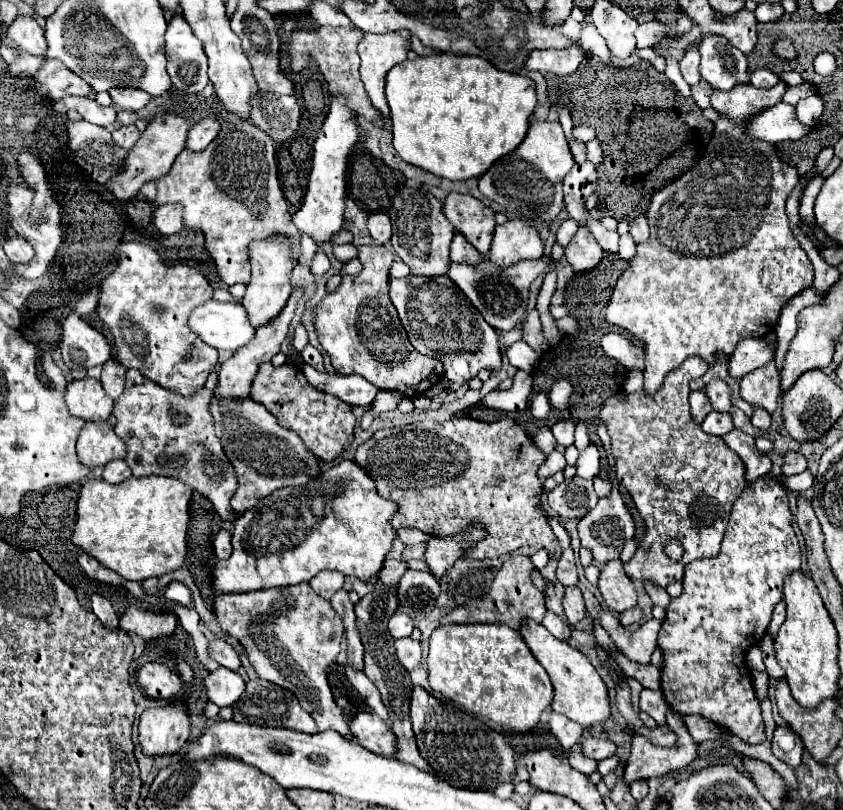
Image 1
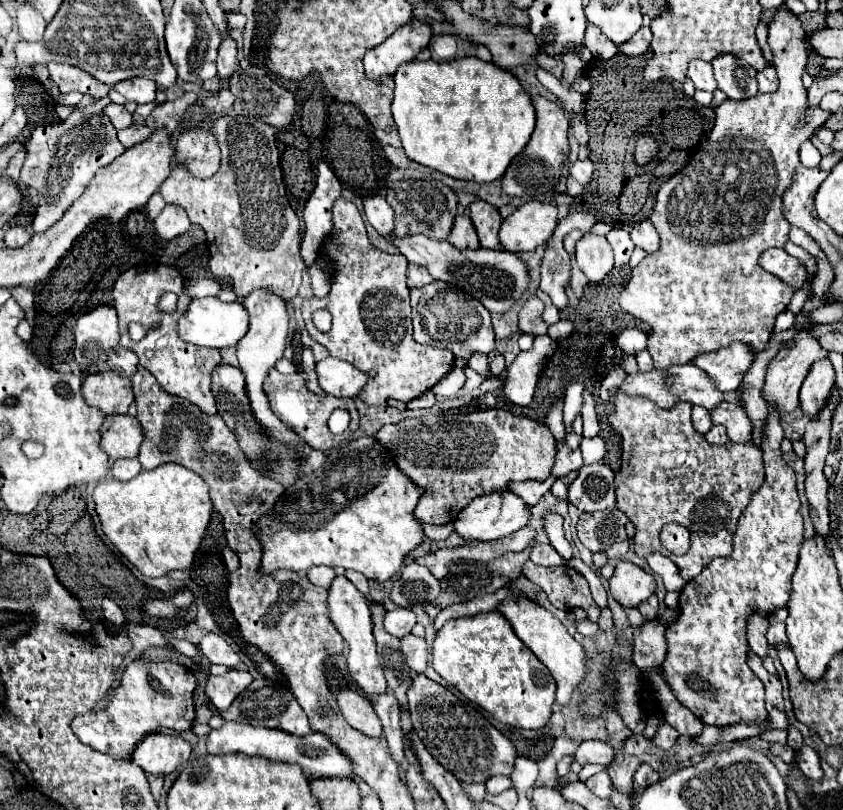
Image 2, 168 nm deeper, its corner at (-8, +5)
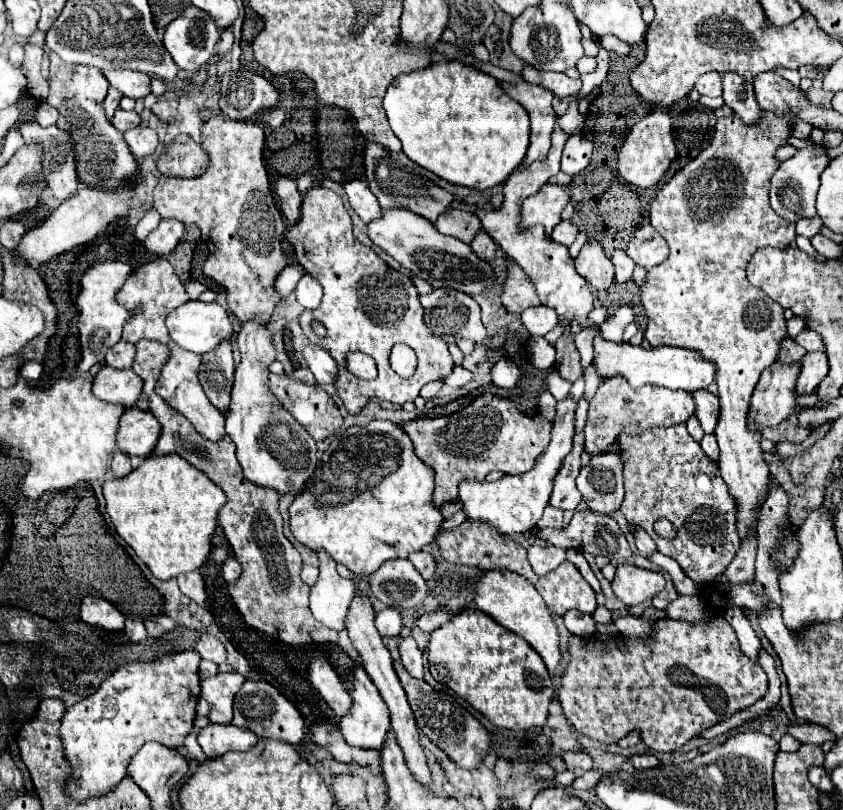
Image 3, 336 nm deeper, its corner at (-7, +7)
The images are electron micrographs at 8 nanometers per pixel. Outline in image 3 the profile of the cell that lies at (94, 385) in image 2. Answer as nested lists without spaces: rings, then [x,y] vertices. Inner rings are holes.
[[[101,367],[99,373],[93,377],[93,393],[101,401],[119,403],[133,407],[141,395],[143,381],[131,369],[119,371],[113,367]]]

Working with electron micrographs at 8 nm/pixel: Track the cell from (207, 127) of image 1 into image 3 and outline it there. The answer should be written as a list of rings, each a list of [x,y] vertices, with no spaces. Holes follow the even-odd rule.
[[[179,135],[159,155],[157,169],[171,177],[199,177],[207,171],[207,153],[189,135]]]

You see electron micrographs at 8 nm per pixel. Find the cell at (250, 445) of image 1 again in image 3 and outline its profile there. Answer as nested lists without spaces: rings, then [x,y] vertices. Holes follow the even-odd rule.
[[[223,341],[215,351],[203,355],[203,365],[199,369],[199,381],[209,397],[209,401],[227,413],[227,403],[231,403],[231,381],[233,381],[233,353],[227,341]]]

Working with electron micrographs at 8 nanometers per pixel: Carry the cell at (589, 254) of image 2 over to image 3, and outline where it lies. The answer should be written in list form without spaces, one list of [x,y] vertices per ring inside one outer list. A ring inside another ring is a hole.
[[[589,241],[581,247],[581,251],[575,259],[575,269],[597,291],[607,289],[615,277],[613,275],[613,263],[605,255],[603,247],[597,241]]]

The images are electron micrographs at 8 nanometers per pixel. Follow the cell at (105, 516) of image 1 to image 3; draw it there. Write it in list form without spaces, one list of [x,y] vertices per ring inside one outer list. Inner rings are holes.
[[[177,455],[147,457],[127,477],[105,481],[103,497],[115,531],[157,579],[173,579],[205,563],[217,513],[225,505],[225,493],[205,473]]]

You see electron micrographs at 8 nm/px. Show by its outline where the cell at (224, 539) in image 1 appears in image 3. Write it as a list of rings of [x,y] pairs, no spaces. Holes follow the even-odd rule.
[[[229,557],[225,563],[223,563],[223,579],[229,583],[229,581],[235,581],[237,577],[241,575],[241,565],[235,557]]]

